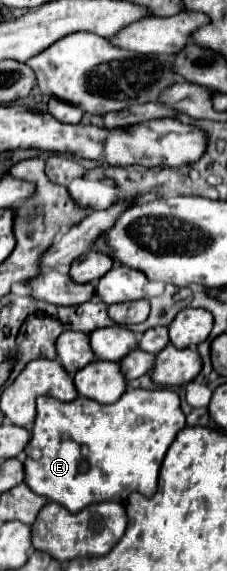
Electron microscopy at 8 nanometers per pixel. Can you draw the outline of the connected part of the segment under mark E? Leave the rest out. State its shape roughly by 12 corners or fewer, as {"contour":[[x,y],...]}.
{"contour":[[168,388],[38,396],[26,484],[72,514],[150,498],[184,426]]}

